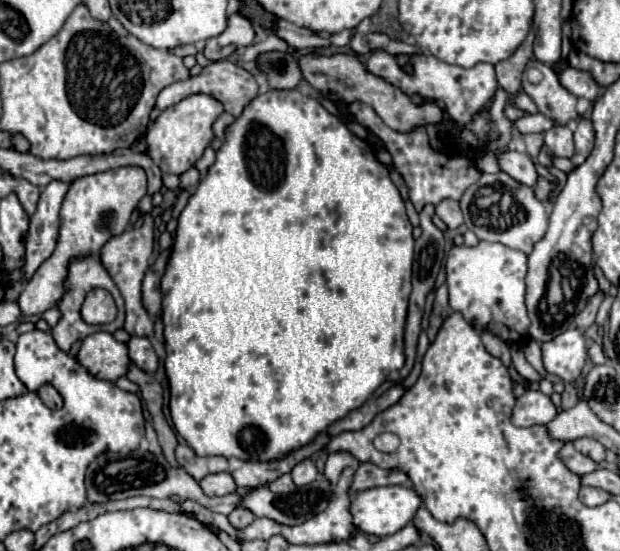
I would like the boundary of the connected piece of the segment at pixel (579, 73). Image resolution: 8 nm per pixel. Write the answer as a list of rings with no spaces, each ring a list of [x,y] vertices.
[[[568,66],[560,74],[560,82],[574,96],[594,100],[594,98],[598,98],[602,94],[602,86],[598,86],[598,82],[594,82],[594,78],[590,78],[590,74],[586,74],[584,70],[574,70],[572,66]]]

